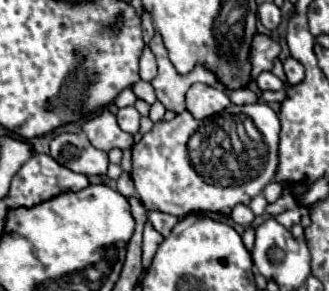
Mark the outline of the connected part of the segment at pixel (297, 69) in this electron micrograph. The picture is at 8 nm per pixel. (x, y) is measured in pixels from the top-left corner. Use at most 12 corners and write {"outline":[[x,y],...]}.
{"outline":[[288,58],[284,72],[288,82],[300,84],[304,80],[304,66]]}

